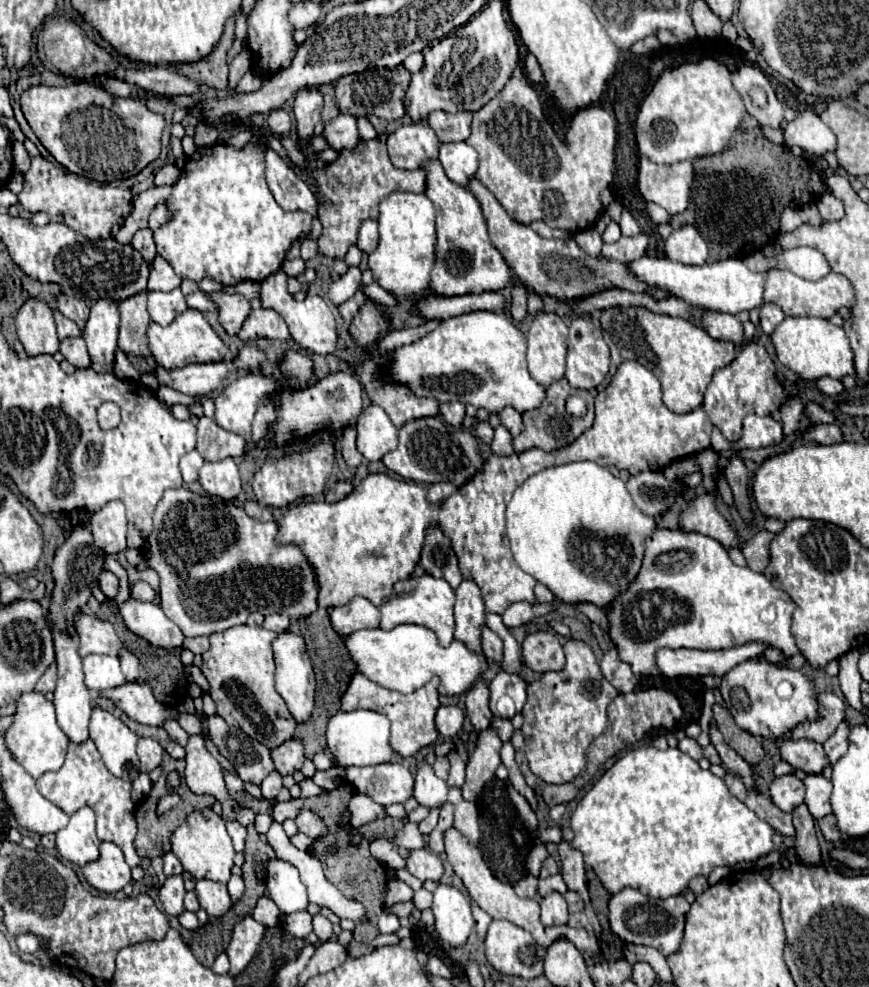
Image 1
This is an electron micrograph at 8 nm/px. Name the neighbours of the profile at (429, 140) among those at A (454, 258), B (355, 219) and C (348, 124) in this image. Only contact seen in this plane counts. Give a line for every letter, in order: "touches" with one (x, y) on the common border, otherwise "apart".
A: touches (429, 162)
B: touches (398, 167)
C: apart

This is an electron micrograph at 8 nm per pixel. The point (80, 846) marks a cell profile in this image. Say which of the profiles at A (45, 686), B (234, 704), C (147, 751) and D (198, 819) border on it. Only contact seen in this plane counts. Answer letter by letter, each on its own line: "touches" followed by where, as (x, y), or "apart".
A: apart
B: apart
C: apart
D: apart

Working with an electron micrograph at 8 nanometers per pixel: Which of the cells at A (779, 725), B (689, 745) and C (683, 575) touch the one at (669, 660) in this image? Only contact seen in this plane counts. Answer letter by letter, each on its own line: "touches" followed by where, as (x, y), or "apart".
A: touches (740, 663)
B: apart
C: touches (706, 649)

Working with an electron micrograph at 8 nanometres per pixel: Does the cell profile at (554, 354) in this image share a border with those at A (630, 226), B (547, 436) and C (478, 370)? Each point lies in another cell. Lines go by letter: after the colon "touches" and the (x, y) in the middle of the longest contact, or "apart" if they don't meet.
A: apart
B: touches (555, 381)
C: touches (526, 363)

